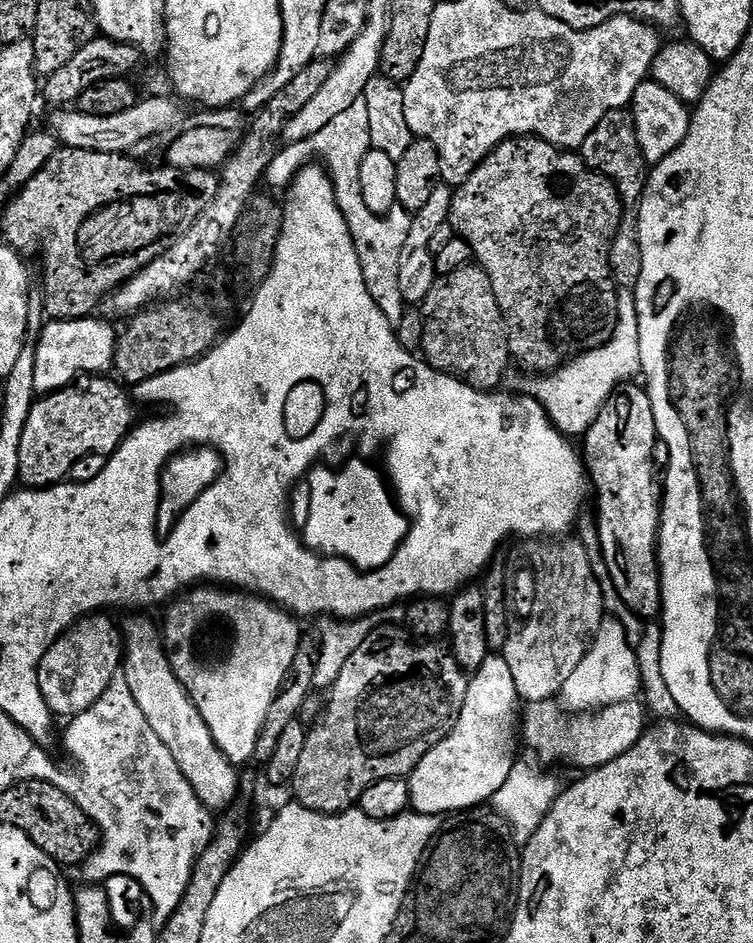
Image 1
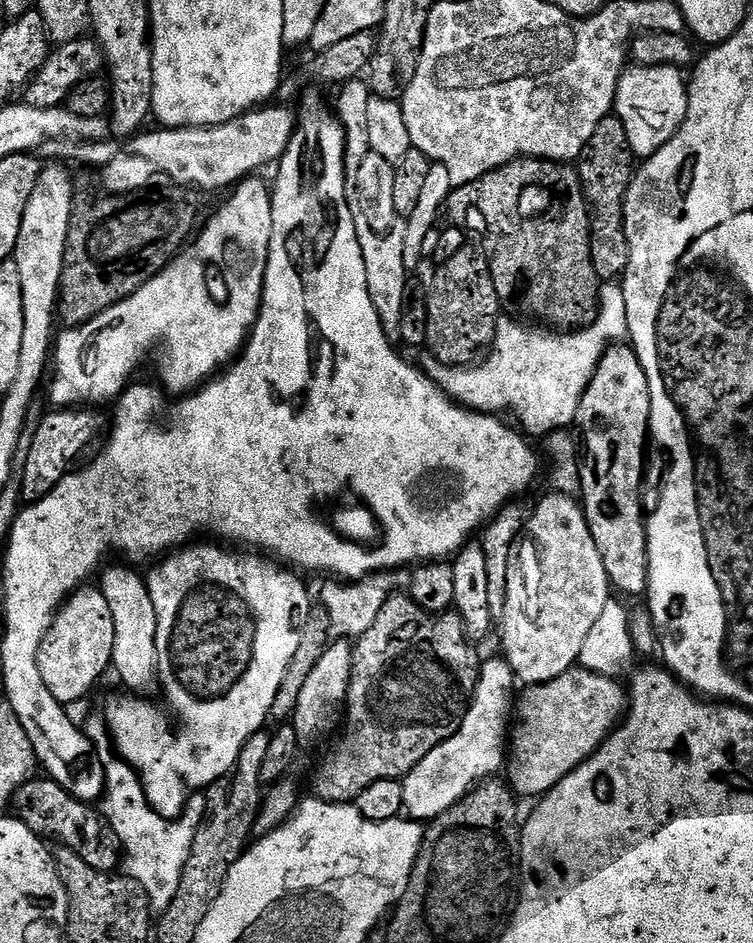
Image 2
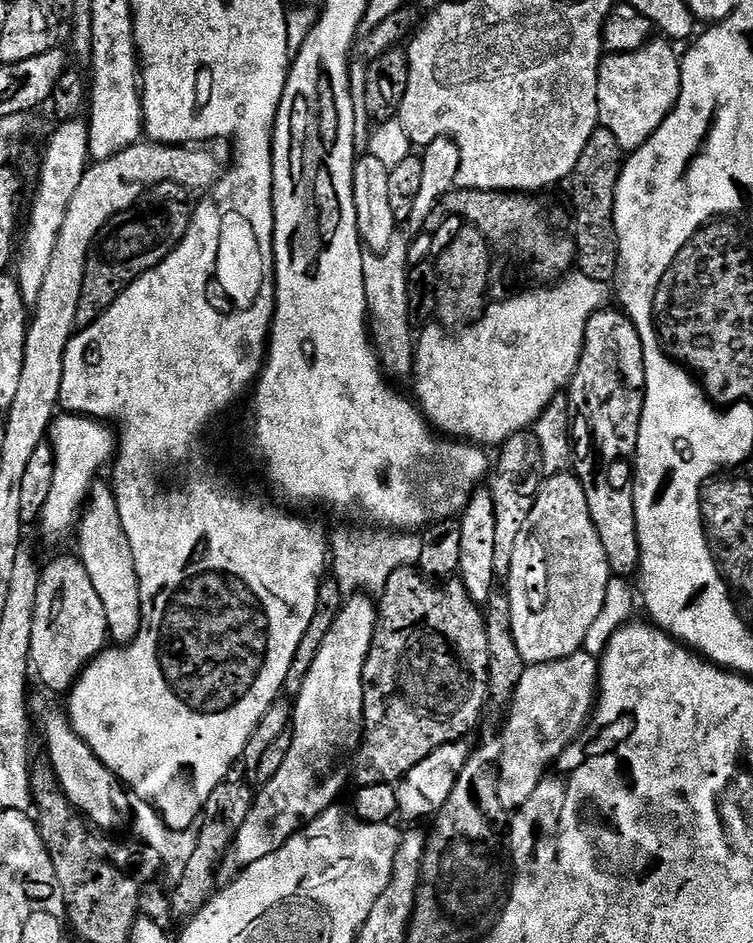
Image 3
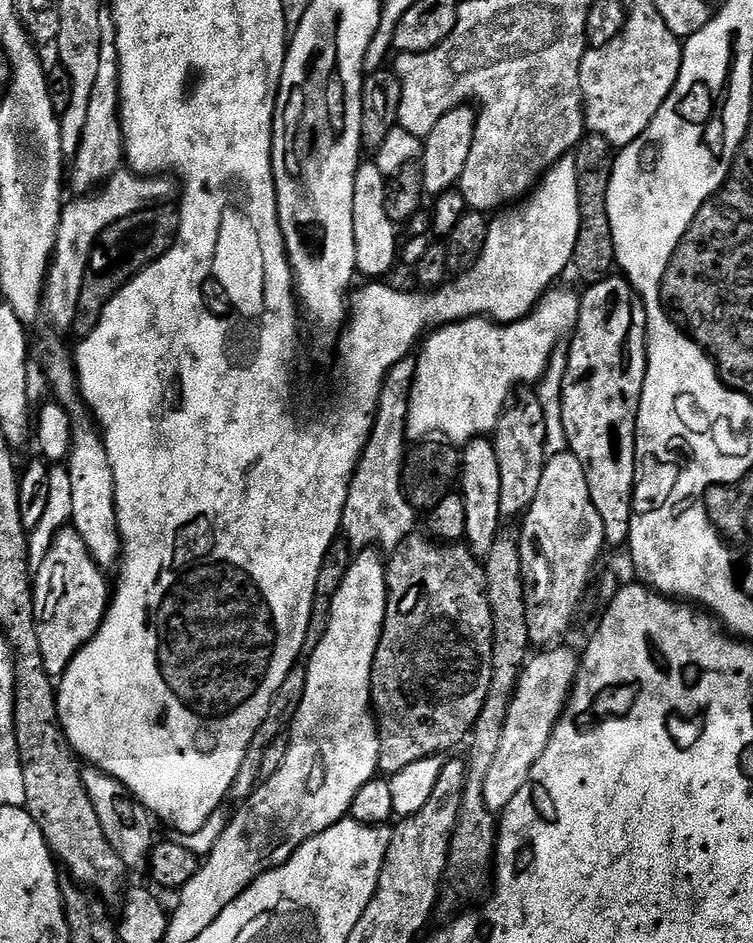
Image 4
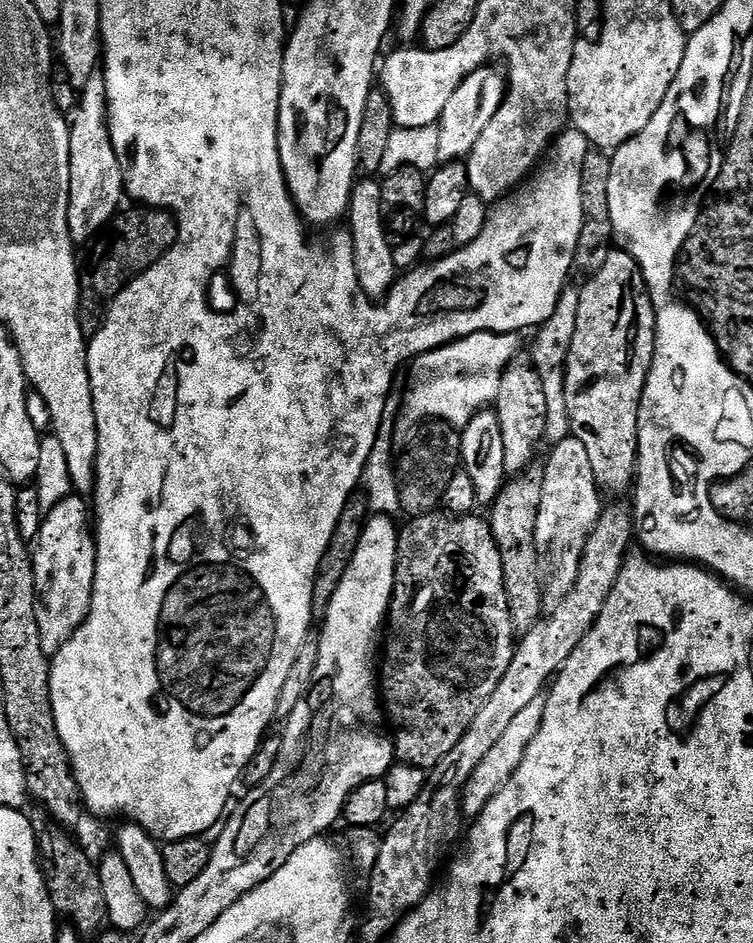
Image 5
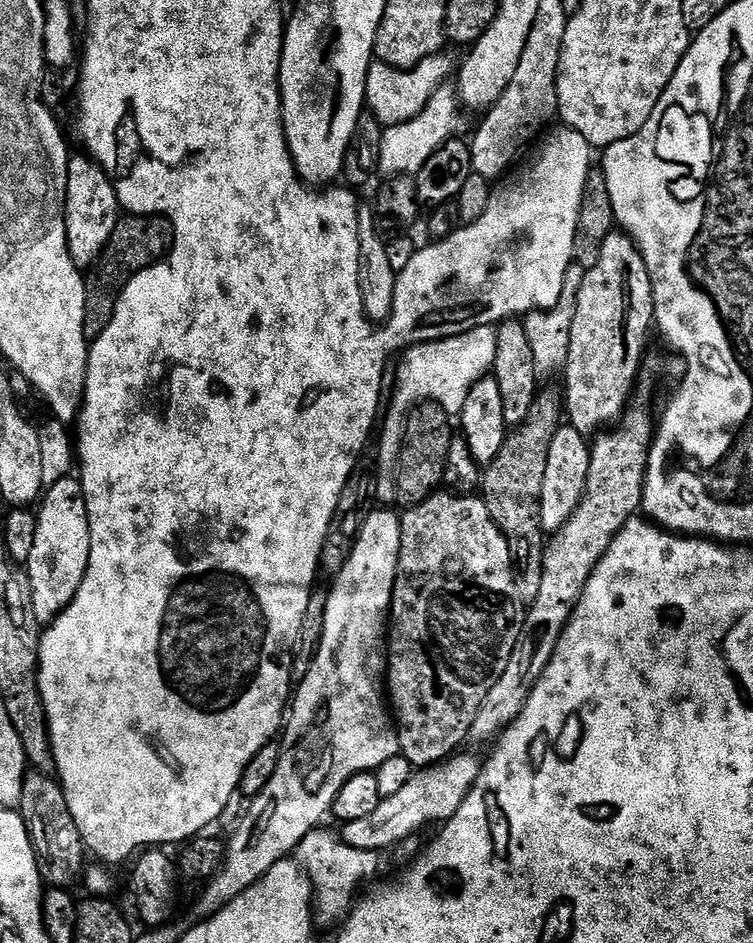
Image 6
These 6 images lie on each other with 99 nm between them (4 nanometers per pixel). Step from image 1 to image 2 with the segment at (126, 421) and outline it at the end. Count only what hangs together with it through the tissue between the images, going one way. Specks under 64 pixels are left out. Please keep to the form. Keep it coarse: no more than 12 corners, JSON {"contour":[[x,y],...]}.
{"contour":[[52,410],[27,441],[20,495],[59,486],[92,436],[96,410]]}

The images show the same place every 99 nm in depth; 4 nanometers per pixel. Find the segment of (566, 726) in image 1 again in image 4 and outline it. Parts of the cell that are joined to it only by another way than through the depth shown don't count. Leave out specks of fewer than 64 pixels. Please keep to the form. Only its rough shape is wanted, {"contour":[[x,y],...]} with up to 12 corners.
{"contour":[[581,657],[524,666],[484,779],[493,814],[518,794],[568,705]]}

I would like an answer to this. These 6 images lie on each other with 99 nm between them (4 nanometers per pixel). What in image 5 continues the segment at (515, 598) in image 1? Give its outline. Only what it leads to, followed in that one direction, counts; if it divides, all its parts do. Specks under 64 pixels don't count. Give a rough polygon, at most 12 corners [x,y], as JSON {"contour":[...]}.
{"contour":[[569,435],[543,465],[534,542],[544,595],[578,578],[600,520],[586,446]]}

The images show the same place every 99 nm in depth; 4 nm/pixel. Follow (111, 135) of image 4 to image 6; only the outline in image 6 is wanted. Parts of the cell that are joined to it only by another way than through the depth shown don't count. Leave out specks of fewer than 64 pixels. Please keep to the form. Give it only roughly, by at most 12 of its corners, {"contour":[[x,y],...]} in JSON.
{"contour":[[87,154],[66,182],[66,238],[81,270],[100,259],[122,209]]}

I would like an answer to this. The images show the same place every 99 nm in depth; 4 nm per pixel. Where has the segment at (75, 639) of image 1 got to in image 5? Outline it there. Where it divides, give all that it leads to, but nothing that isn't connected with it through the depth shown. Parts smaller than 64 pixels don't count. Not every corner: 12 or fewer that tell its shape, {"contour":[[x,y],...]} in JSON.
{"contour":[[73,494],[34,541],[38,634],[51,658],[92,601],[96,537]]}

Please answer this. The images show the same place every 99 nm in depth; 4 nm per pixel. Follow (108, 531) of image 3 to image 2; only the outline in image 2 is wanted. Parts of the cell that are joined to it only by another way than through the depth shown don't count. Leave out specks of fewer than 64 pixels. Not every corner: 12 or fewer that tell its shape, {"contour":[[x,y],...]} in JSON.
{"contour":[[105,569],[112,668],[128,688],[158,682],[158,614],[145,577]]}

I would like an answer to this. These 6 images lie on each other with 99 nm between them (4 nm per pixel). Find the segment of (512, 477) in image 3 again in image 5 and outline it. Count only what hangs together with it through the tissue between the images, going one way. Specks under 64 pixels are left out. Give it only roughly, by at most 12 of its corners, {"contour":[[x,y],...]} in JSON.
{"contour":[[527,355],[504,367],[494,411],[504,471],[533,463],[546,430],[542,381]]}

